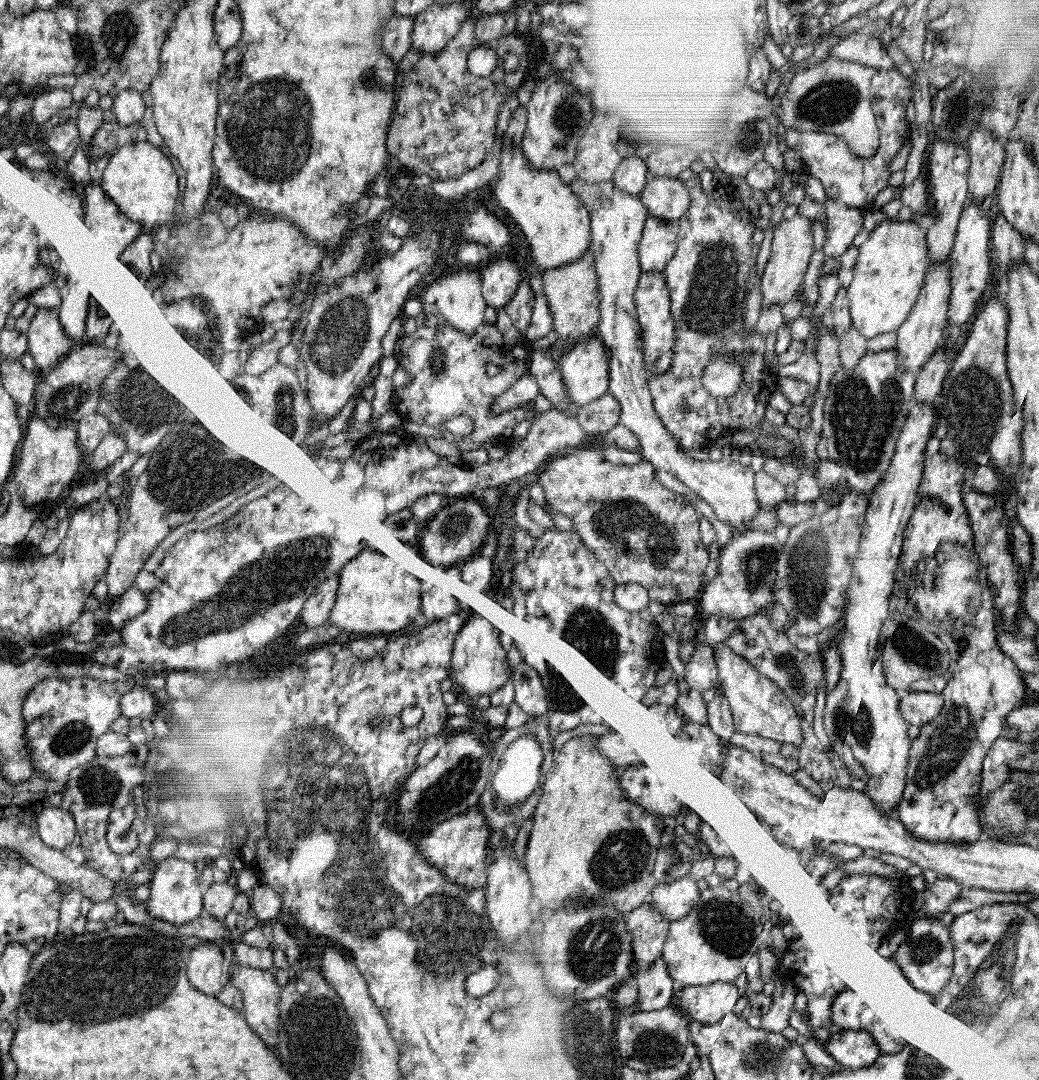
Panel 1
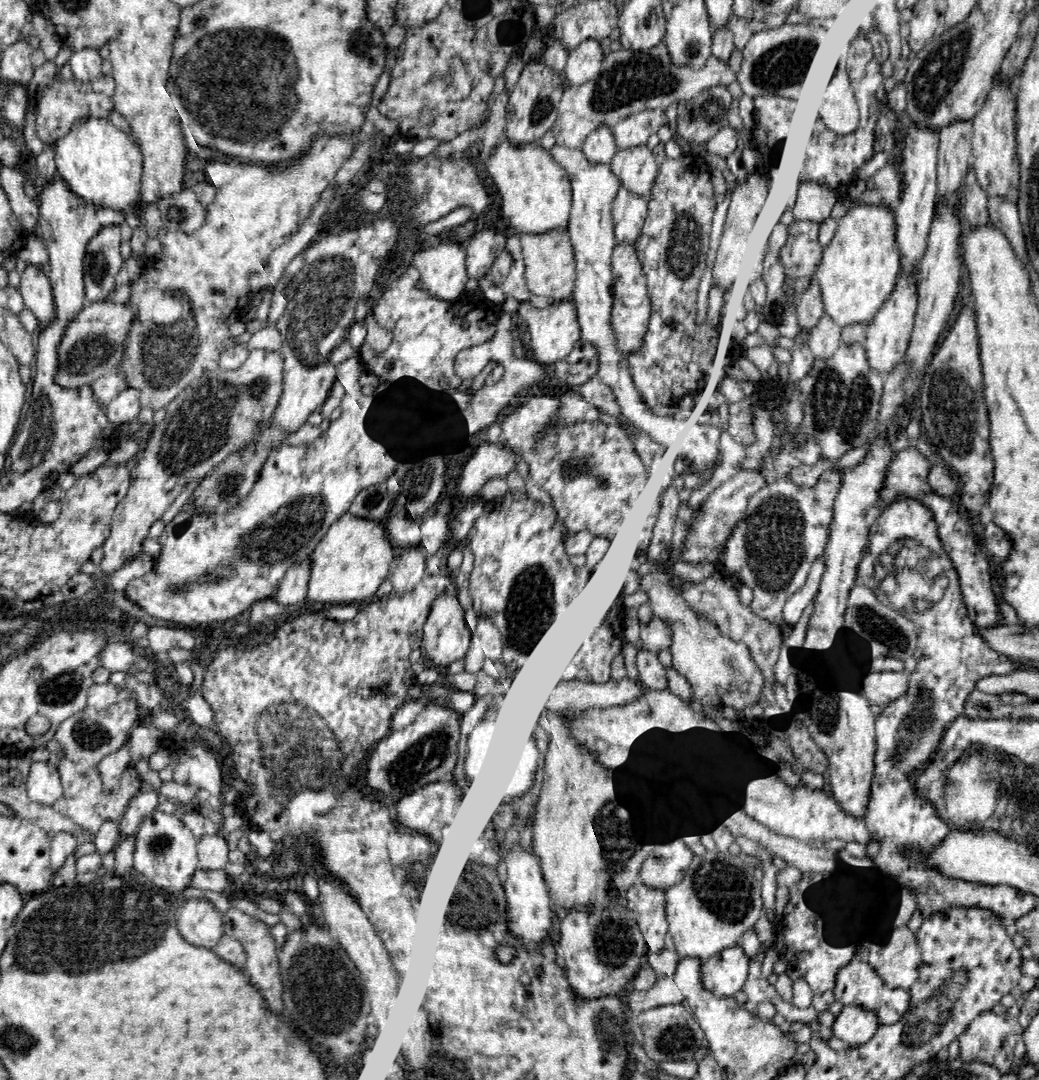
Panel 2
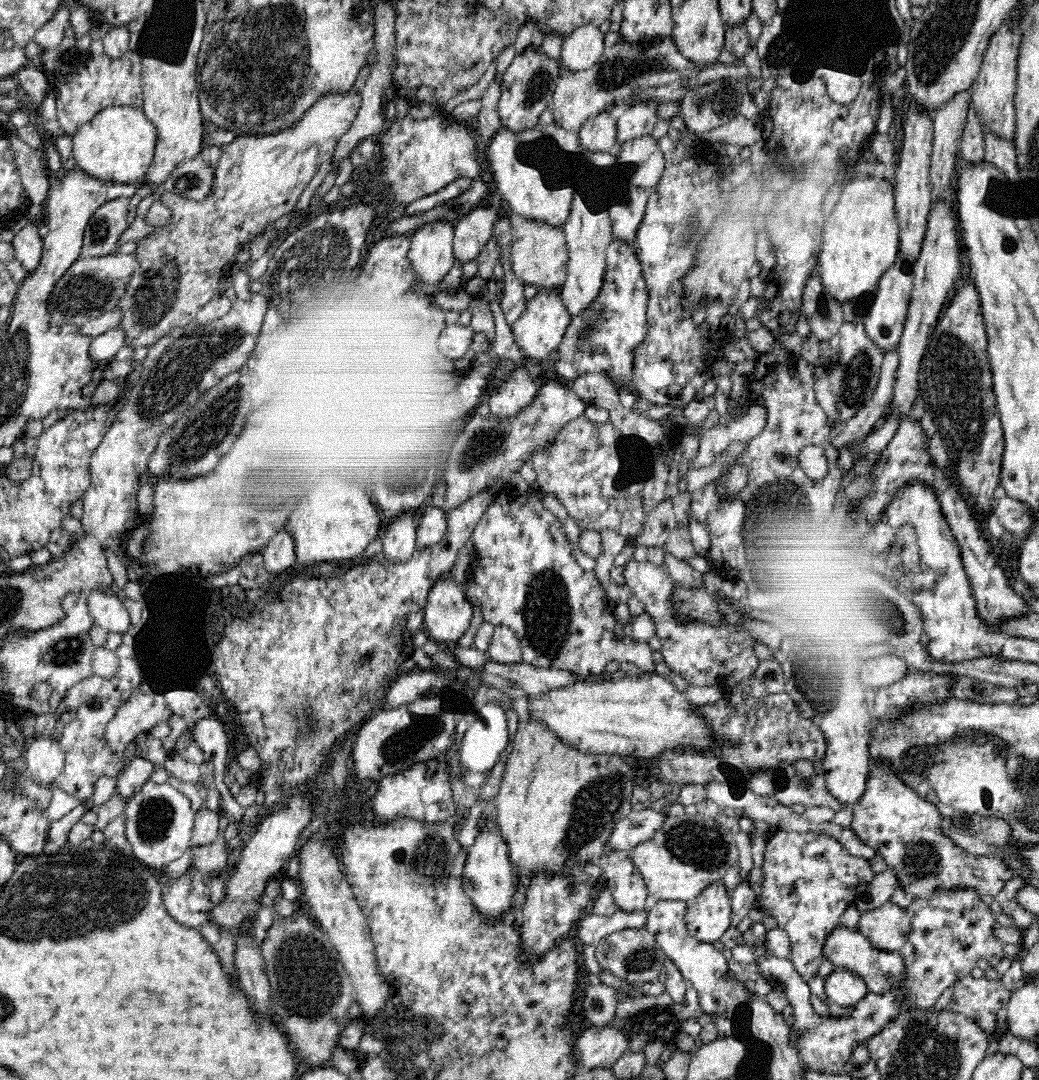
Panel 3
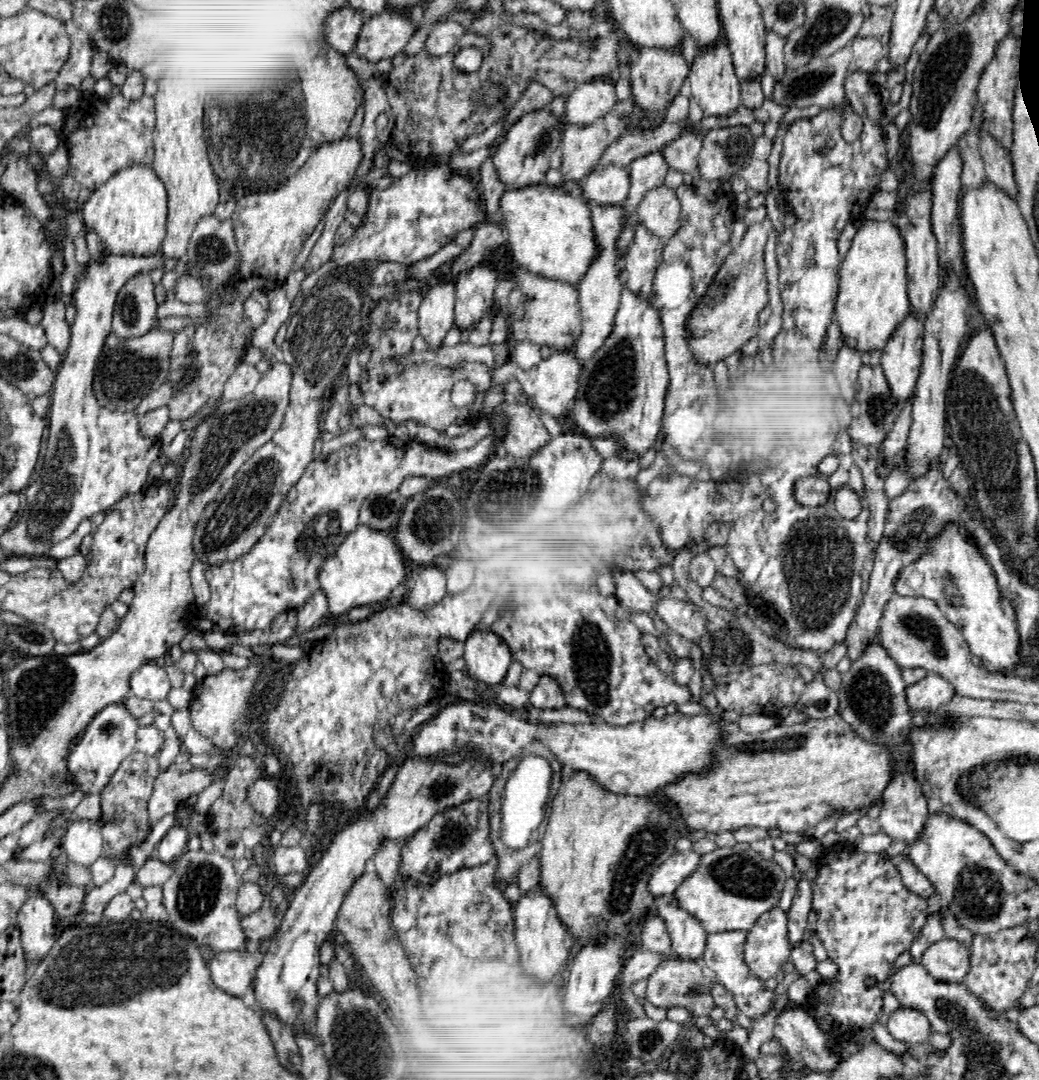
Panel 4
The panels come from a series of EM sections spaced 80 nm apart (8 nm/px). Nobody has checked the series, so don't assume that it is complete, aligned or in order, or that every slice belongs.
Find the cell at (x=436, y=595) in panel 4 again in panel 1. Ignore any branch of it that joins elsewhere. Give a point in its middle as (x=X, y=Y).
(x=439, y=597)

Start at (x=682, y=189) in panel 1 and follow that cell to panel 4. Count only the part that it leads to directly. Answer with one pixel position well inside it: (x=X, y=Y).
(x=660, y=211)

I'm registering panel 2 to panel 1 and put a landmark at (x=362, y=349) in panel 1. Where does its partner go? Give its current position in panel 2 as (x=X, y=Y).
(x=336, y=312)

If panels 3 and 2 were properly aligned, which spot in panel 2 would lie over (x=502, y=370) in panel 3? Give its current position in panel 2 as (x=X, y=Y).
(x=512, y=385)

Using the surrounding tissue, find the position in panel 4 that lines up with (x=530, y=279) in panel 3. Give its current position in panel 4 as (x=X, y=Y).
(x=542, y=328)

